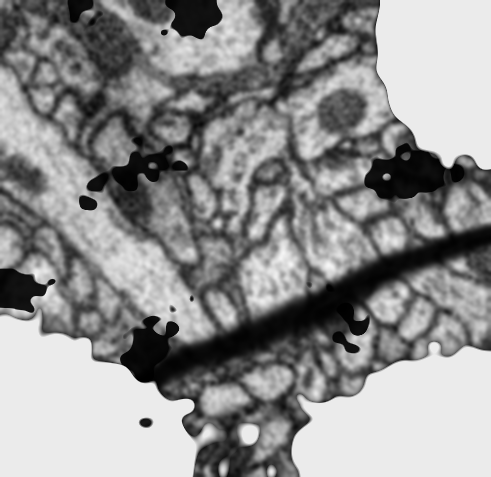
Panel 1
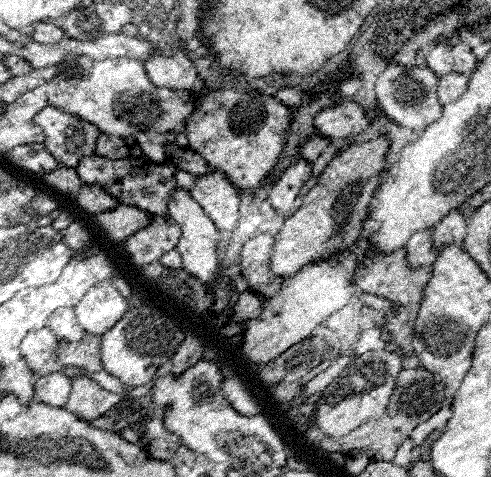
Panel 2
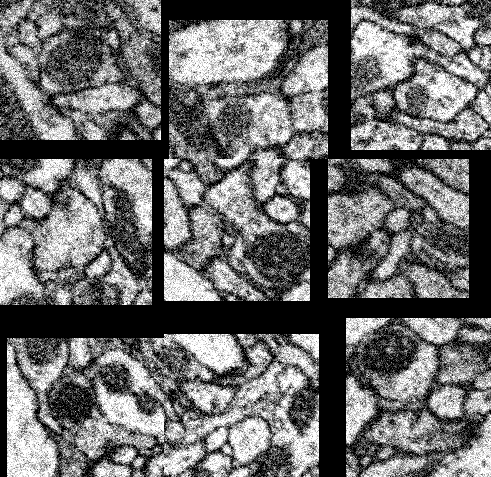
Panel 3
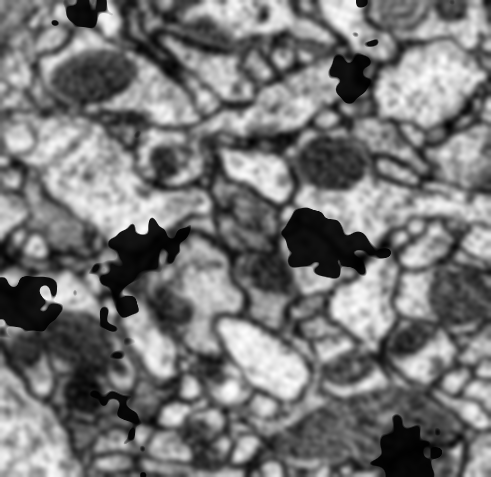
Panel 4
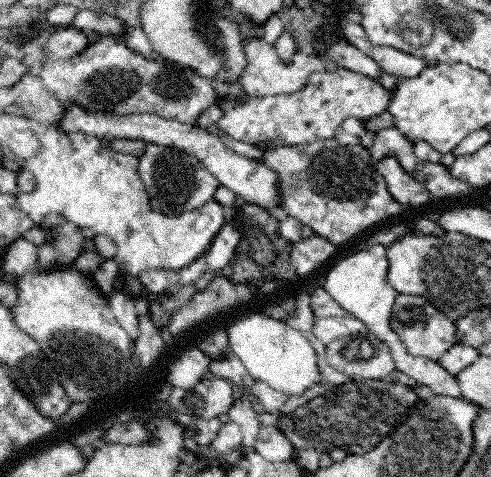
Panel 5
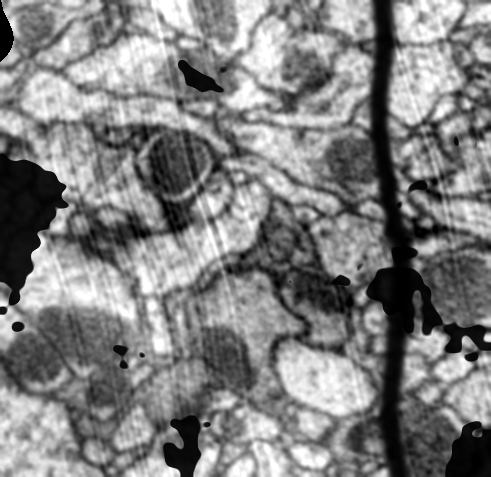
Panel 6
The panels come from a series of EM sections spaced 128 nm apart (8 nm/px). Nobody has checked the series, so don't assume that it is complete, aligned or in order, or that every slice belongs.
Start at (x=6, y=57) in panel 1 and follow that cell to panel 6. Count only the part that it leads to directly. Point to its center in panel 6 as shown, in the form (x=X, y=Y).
(x=81, y=38)

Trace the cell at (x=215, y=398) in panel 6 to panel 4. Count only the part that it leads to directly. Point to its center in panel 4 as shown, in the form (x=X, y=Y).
(x=190, y=388)

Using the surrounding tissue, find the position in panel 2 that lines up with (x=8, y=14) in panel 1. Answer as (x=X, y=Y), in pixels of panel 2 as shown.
(x=482, y=11)

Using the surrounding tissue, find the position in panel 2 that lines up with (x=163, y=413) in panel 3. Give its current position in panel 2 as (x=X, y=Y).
(x=311, y=418)

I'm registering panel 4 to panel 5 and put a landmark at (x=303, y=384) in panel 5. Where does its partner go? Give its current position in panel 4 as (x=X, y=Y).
(x=313, y=401)

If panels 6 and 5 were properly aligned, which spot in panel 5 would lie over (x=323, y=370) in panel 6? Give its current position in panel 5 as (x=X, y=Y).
(x=289, y=351)

